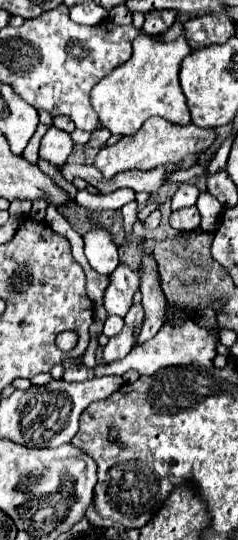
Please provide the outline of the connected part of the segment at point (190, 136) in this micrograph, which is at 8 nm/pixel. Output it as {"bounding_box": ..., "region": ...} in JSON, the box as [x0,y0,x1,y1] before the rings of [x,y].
{"bounding_box":[94,116,214,178],"region":[[[154,116],[148,122],[144,122],[144,126],[136,134],[124,136],[118,144],[102,148],[94,160],[94,166],[106,178],[114,178],[118,172],[124,170],[152,170],[162,164],[178,164],[182,168],[190,168],[192,164],[196,164],[198,154],[206,150],[212,142],[214,142],[212,130],[196,128],[194,124],[176,126],[176,124],[168,124],[168,120]]]}

